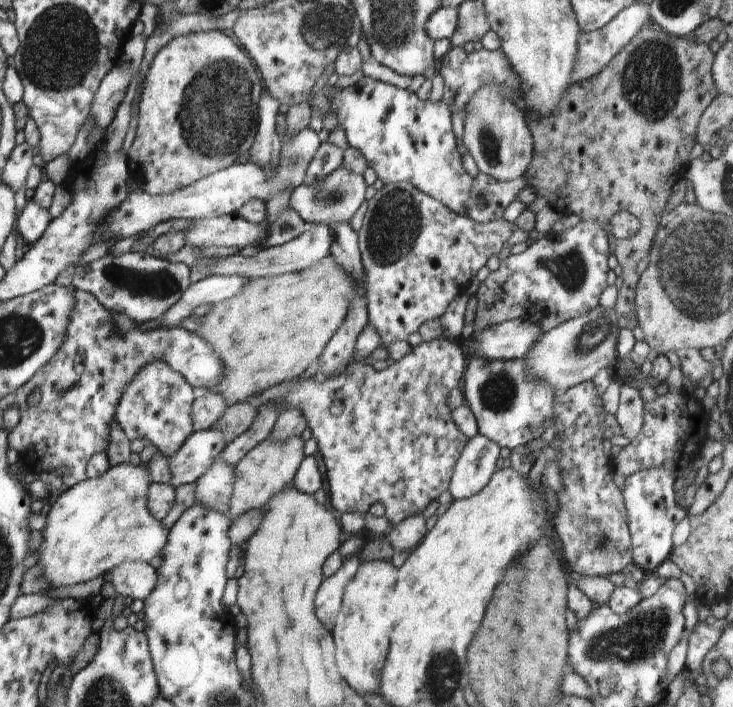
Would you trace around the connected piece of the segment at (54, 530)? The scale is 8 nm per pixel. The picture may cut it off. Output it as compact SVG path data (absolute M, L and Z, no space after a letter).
M131 463L127 465L116 465L111 466L100 478L88 479L75 484L72 488L63 492L54 504L51 504L49 513L47 514L47 526L44 525L42 531L42 543L40 548L37 550L38 562L37 565L41 568L42 578L49 584L50 587L54 589L59 589L60 587L71 587L75 584L85 583L86 581L95 579L97 576L106 574L111 568L114 568L118 563L122 561L142 561L149 563L154 556L160 554L162 548L167 541L167 530L161 525L159 520L156 520L147 509L147 492L149 489L149 484L152 483L150 478L149 468L146 464L139 464L138 466L133 466Z

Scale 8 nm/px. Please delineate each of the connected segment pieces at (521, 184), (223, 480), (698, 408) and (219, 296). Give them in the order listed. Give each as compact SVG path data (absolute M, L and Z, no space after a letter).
M478 173L473 178L467 204L467 216L477 223L489 223L503 218L506 207L528 186L522 176L511 181L499 181L492 176Z
M220 455L210 468L194 481L195 504L224 514L227 512L235 481L235 465L228 464Z
M668 391L664 395L657 396L645 403L641 431L630 444L620 450L614 461L615 471L627 477L642 469L662 467L678 480L685 474L687 466L701 454L701 449L708 439L706 436L708 421L709 412L701 400L687 391L680 393Z
M210 275L190 285L165 312L162 327L179 326L181 320L201 304L213 304L234 297L248 279L241 276Z

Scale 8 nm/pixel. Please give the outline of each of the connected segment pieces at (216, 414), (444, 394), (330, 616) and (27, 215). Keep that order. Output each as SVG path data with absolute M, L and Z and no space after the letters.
M197 392L191 408L193 430L205 431L214 427L227 406L223 396L218 393Z
M442 336L439 339L434 339L430 342L421 341L416 346L411 347L410 352L408 352L404 358L395 361L394 364L388 366L388 368L384 370L376 371L372 365L366 365L363 361L352 361L337 377L325 379L320 382L312 379L302 379L300 376L300 378L286 381L269 388L250 401L256 407L266 403L277 403L280 401L283 404L283 410L292 407L300 409L303 412L303 415L307 420L307 426L311 428L313 437L316 438L318 450L322 453L326 465L330 502L332 503L334 510L338 510L340 514L344 514L345 512L359 512L364 514L368 512L367 509L372 506L374 502L380 502L380 504L384 504L385 517L391 522L392 526L395 526L409 516L415 515L416 513L422 513L429 502L436 500L440 494L449 488L454 465L458 458L460 458L462 449L466 446L469 438L458 430L456 424L453 422L451 416L452 411L448 408L446 399L453 388L461 387L463 374L467 367L467 361L463 343Z
M354 555L343 559L342 566L334 574L324 578L318 587L314 597L315 613L326 630L333 629L345 586L353 579L360 563L360 558Z
M31 199L17 215L17 232L28 244L33 245L44 234L51 220L49 212Z

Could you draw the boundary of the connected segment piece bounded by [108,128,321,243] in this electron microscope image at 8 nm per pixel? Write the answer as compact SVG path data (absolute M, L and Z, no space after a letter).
M306 128L284 141L279 165L274 171L266 171L257 164L247 162L230 165L168 194L154 196L147 192L134 191L124 199L124 224L122 224L122 203L110 214L114 215L114 220L108 226L114 232L110 236L114 238L115 243L120 239L136 236L138 233L145 234L155 225L170 219L193 221L222 215L236 216L244 203L252 198L267 202L281 190L301 185L307 171L307 164L310 164L320 144L318 133Z

